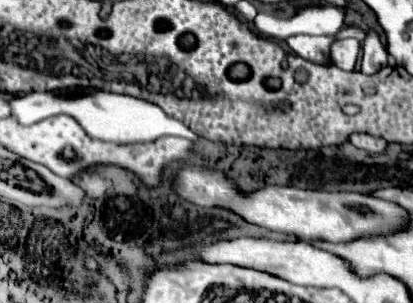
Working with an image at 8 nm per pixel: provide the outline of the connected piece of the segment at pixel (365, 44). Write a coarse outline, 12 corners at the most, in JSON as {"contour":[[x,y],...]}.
{"contour":[[376,31],[362,41],[362,71],[372,75],[386,65],[388,53]]}

